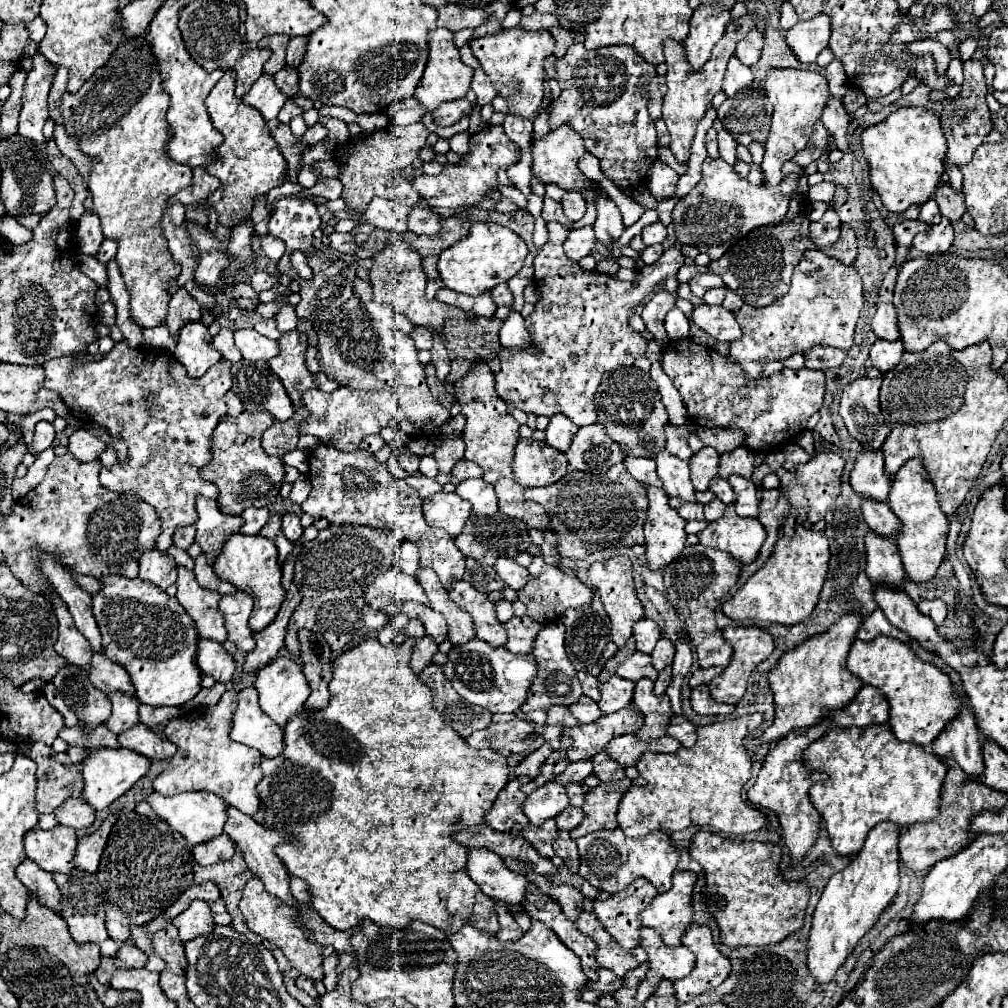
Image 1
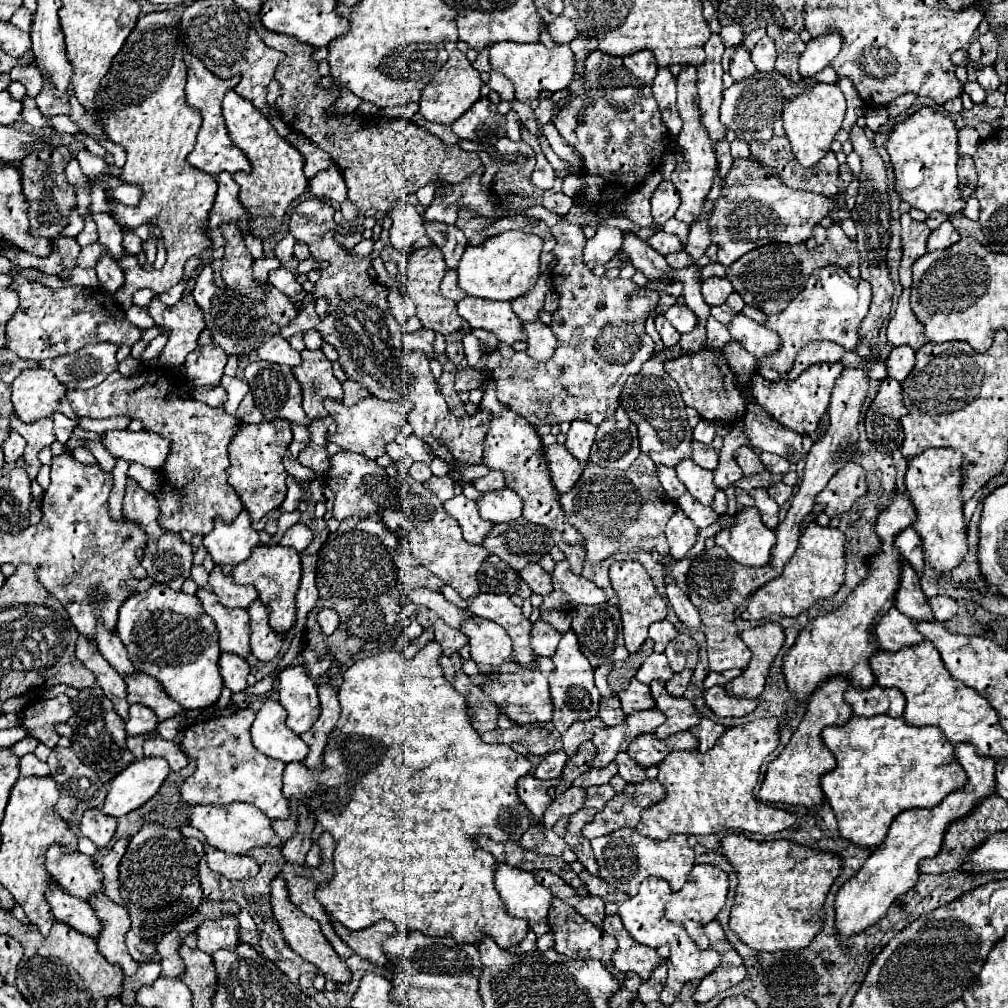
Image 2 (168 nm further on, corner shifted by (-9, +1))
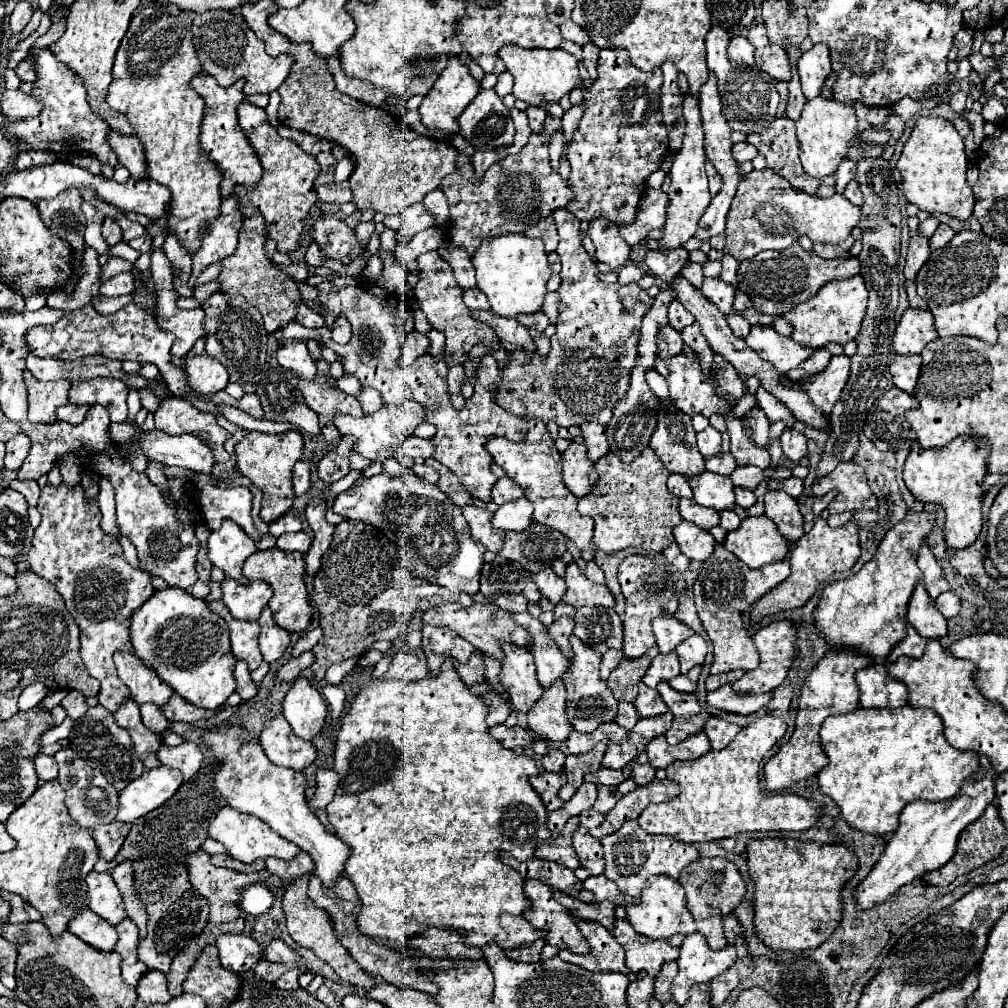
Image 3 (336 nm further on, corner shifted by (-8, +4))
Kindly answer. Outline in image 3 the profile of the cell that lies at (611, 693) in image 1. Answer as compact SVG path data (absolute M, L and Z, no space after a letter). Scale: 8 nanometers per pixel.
M643 682L639 684L639 696L637 696L637 700L635 700L633 704L635 704L639 716L645 716L645 718L667 712L667 706L665 706L665 702L661 700L661 696L657 694L657 690L647 688Z

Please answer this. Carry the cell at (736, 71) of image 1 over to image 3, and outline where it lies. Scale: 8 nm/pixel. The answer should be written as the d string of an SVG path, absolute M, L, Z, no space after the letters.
M733 36L729 44L729 60L733 64L743 64L743 66L753 66L753 44L745 36Z

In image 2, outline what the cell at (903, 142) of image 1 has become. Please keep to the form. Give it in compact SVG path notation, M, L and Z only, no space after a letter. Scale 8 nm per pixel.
M922 107L914 115L910 115L904 123L894 127L886 149L896 175L896 193L902 201L906 201L914 209L922 209L924 213L942 211L946 215L954 215L964 211L966 201L960 195L958 187L958 139L956 125L944 113L934 111L932 107Z

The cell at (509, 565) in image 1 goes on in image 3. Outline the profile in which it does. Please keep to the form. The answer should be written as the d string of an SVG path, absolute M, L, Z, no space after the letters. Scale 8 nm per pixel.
M551 568L531 574L531 580L537 584L539 592L545 598L549 598L553 604L557 604L561 600L561 594L565 594L565 580L559 578Z

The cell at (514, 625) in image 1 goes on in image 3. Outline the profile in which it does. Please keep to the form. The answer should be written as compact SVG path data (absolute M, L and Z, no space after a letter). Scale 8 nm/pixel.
M557 618L551 626L547 626L547 634L551 640L555 640L557 648L567 656L571 658L571 650L569 650L569 636L573 632L573 618Z

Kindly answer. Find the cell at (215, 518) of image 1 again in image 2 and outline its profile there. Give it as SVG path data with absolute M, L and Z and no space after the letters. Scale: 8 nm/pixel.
M242 511L234 523L216 519L210 535L204 537L204 547L208 549L212 561L222 567L222 573L232 575L234 567L252 555L252 549L260 545L258 531L252 527L250 517Z

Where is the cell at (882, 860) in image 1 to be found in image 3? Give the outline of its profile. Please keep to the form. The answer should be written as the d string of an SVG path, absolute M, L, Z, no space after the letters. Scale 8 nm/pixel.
M981 754L979 770L975 772L975 778L979 778L979 782L967 782L967 786L959 792L959 796L941 802L925 802L925 800L909 802L903 808L899 816L899 828L887 840L881 858L867 874L867 878L855 888L855 906L859 910L871 910L877 904L883 904L893 892L897 892L897 888L910 884L925 872L937 870L939 866L949 862L951 856L955 854L959 832L967 824L975 822L985 812L985 808L995 800L993 774L995 772L989 764L989 758Z

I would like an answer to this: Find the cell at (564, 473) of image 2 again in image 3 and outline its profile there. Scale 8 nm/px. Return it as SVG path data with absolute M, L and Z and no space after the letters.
M573 440L565 452L561 452L563 460L563 482L569 486L569 490L579 498L581 494L587 494L597 480L597 474L593 470L593 462L585 458L585 444Z

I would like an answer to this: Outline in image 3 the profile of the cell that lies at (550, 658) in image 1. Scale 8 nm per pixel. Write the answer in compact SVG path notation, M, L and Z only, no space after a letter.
M571 636L569 644L571 644L571 650L573 650L573 658L571 658L571 664L567 666L567 670L563 674L563 682L565 682L565 688L567 688L569 724L577 732L593 732L601 722L613 722L615 720L617 700L611 694L611 690L607 688L607 684L601 682L601 678L599 678L601 656L595 654L589 646L585 646L577 636Z

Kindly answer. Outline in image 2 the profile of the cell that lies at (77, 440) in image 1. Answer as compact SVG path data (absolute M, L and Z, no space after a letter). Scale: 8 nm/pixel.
M106 431L104 447L116 457L136 461L150 469L160 469L170 455L170 443L154 431Z

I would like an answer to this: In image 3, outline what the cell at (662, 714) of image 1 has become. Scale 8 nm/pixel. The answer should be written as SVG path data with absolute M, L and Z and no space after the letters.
M659 682L657 692L661 694L669 712L673 714L673 724L665 732L665 738L669 744L679 744L685 738L703 730L703 726L709 718L709 712L703 712L703 708L699 706L699 702L693 694L677 692L667 682Z

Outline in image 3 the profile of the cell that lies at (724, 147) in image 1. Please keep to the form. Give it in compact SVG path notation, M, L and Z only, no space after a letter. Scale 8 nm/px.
M737 142L737 144L733 144L731 152L733 152L733 158L735 158L737 162L753 160L753 158L757 156L757 148L755 148L755 146L751 146L749 142Z

